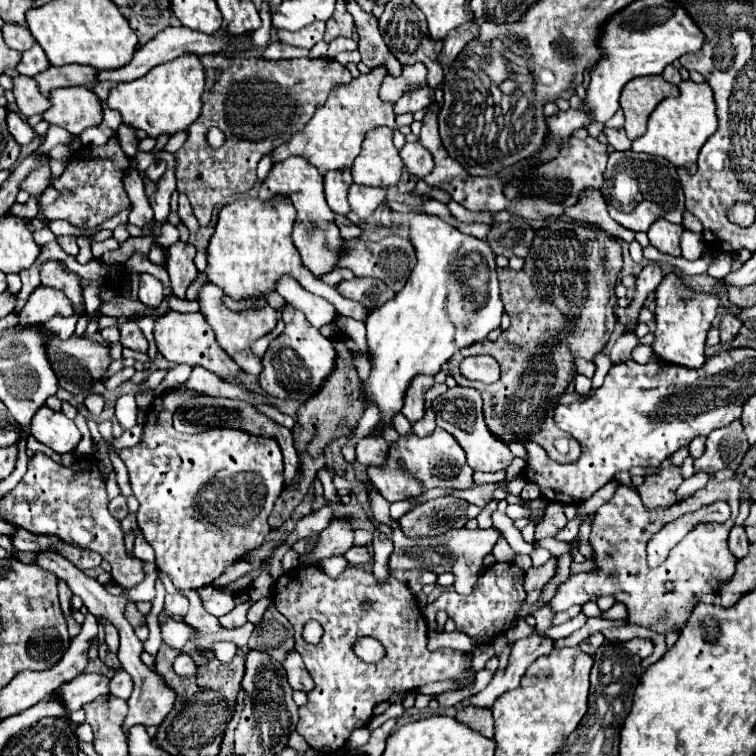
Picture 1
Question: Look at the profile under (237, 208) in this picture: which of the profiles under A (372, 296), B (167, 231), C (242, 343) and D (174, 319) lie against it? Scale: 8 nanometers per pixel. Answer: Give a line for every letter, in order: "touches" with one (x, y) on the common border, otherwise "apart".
A: touches (351, 299)
B: apart
C: touches (217, 285)
D: apart

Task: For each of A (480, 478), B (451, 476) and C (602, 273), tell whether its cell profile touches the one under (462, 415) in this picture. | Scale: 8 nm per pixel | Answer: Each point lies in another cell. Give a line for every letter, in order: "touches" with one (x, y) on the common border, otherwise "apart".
A: touches (489, 472)
B: touches (458, 445)
C: touches (483, 412)

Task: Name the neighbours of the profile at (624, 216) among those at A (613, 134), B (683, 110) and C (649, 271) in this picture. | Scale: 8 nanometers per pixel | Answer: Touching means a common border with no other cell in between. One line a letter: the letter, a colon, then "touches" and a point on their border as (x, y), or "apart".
A: touches (622, 150)
B: touches (655, 156)
C: apart

